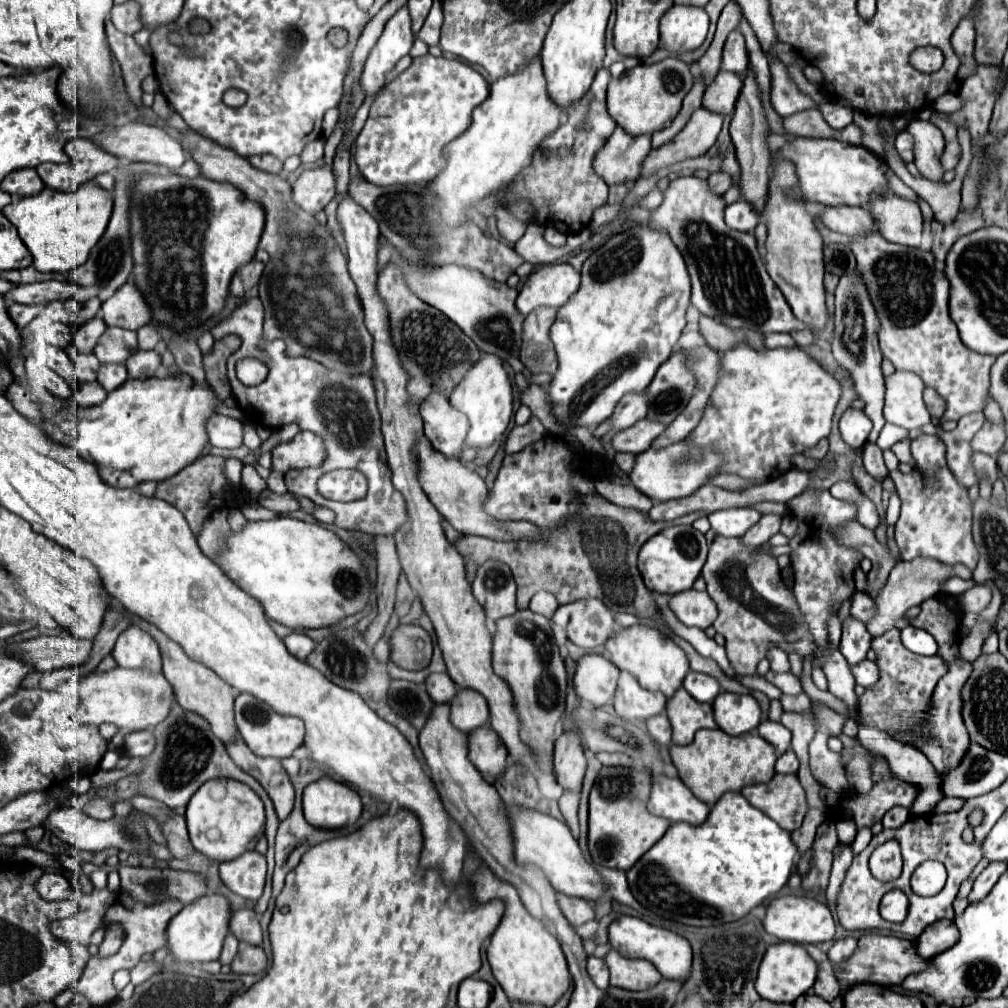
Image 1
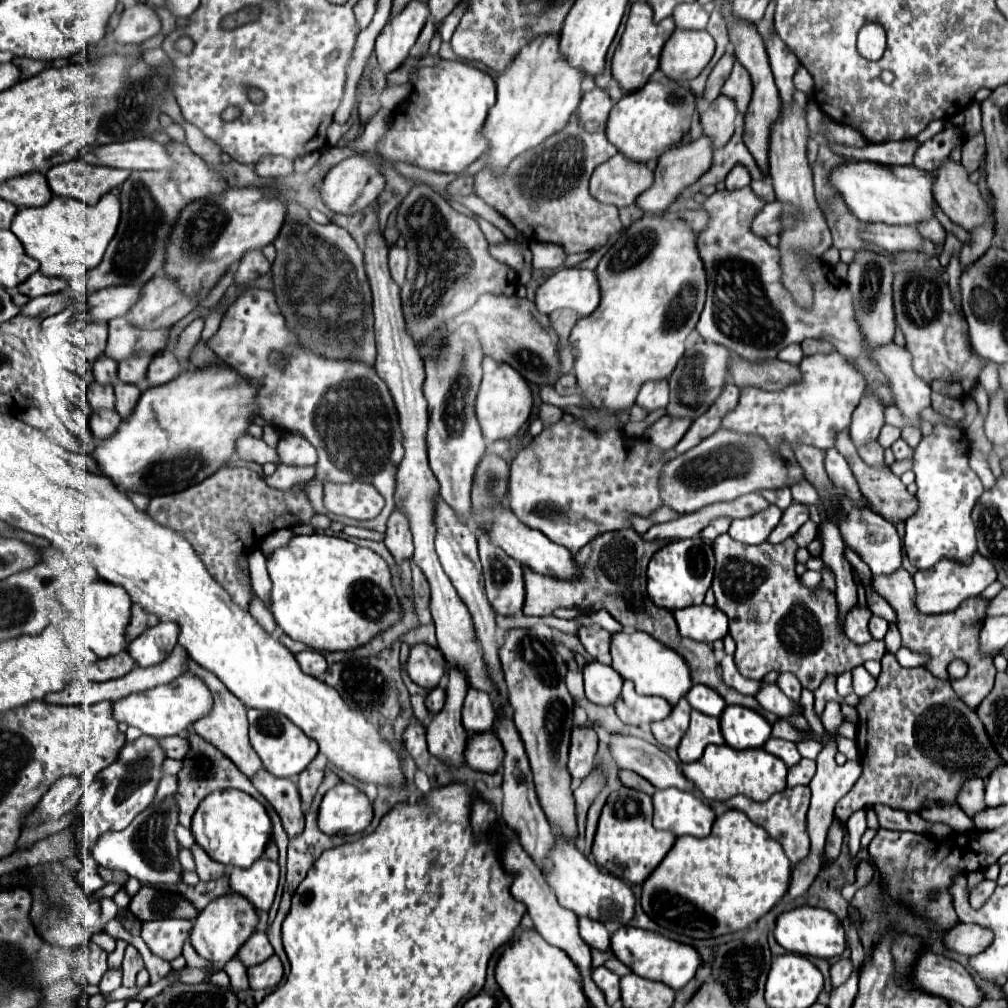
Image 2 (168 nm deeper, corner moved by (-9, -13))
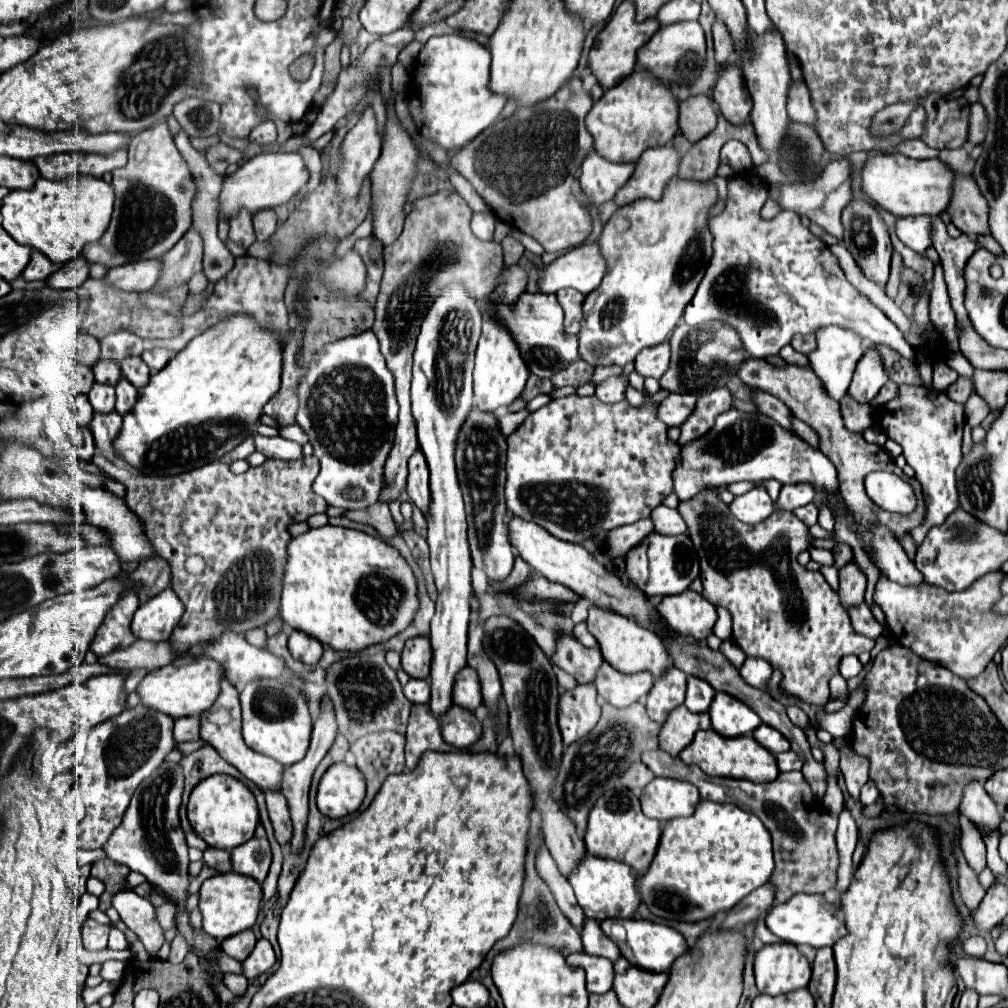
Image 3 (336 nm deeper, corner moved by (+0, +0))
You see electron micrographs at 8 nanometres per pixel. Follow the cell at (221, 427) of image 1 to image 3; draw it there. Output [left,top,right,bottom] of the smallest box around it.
[255,434,303,460]

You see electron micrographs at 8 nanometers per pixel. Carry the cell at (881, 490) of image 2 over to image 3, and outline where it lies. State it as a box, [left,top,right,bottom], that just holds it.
[737,358,925,550]

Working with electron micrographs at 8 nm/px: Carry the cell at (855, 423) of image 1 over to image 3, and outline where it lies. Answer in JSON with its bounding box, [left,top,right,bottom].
[849,346,889,404]

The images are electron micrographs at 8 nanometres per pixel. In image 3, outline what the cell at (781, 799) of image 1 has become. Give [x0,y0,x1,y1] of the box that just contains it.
[641,750,839,904]

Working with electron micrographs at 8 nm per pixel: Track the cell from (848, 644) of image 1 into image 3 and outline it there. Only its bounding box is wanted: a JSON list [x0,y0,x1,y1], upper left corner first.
[839,560,867,608]

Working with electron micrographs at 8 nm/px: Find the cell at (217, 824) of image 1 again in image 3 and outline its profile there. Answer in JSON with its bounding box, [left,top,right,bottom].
[187,774,259,852]

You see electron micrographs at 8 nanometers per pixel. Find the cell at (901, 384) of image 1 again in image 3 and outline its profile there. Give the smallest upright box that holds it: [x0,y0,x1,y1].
[685,174,915,358]

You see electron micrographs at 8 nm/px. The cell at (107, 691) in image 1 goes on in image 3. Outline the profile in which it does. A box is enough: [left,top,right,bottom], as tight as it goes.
[137,656,225,718]

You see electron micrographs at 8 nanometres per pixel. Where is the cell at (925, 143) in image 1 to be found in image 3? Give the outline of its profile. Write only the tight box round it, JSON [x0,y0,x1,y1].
[947,176,989,238]

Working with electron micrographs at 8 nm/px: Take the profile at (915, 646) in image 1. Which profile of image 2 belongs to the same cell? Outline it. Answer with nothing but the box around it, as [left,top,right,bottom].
[896,647,930,667]

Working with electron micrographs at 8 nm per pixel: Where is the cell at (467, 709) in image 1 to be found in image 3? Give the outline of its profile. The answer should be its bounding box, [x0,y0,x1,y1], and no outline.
[453,666,483,710]

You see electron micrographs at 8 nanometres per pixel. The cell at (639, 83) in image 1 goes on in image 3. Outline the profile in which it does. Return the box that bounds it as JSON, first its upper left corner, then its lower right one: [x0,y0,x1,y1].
[587,72,677,162]

